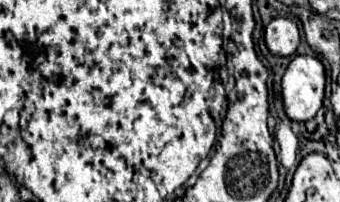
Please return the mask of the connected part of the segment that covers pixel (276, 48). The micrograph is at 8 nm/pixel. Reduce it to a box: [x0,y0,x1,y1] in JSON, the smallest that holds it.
[264,17,300,57]

